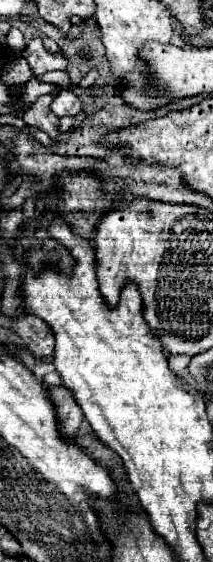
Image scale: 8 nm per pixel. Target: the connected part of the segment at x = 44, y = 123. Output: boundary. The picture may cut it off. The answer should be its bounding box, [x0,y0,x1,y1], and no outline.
[23,95,59,137]

